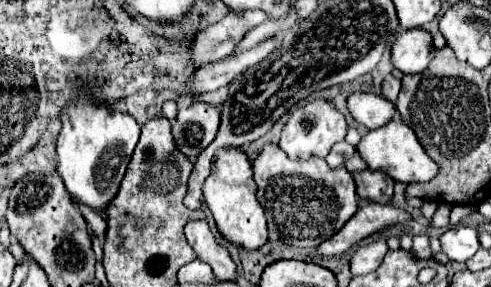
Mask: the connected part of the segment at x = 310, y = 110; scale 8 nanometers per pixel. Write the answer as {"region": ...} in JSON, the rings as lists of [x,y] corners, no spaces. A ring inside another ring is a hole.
{"region":[[[314,99],[306,105],[296,107],[290,113],[290,119],[284,123],[282,137],[280,137],[280,147],[284,147],[286,155],[292,159],[308,159],[310,155],[326,157],[330,147],[338,141],[344,139],[346,135],[346,117],[326,99]]]}

